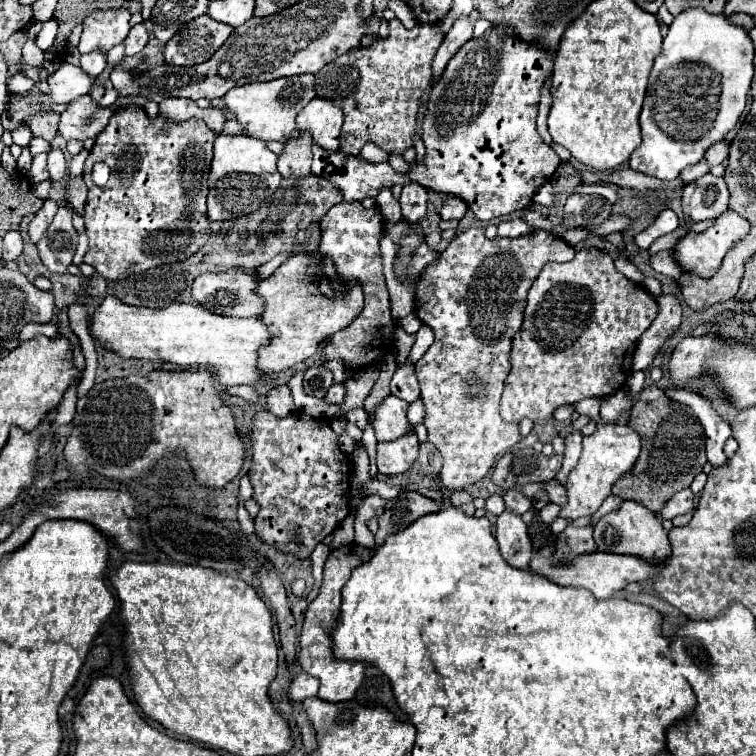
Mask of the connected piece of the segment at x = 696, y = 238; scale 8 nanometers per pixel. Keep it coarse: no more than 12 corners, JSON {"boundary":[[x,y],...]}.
{"boundary":[[732,210],[704,232],[688,232],[674,248],[684,270],[710,278],[744,218]]}

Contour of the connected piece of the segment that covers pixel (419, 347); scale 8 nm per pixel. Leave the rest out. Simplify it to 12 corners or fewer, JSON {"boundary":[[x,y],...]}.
{"boundary":[[424,324],[416,334],[410,358],[416,362],[432,344],[432,332]]}

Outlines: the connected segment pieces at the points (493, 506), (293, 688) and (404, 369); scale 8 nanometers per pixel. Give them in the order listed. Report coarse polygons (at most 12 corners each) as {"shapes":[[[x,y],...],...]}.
{"shapes":[[[504,496],[486,498],[485,509],[496,516],[504,510]],[[306,672],[296,674],[286,696],[292,702],[318,694],[318,682]],[[412,360],[397,365],[392,394],[406,402],[420,396]]]}

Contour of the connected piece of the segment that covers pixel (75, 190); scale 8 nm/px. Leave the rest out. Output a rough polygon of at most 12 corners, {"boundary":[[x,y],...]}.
{"boundary":[[83,178],[68,184],[66,198],[76,212],[84,212],[88,187]]}

